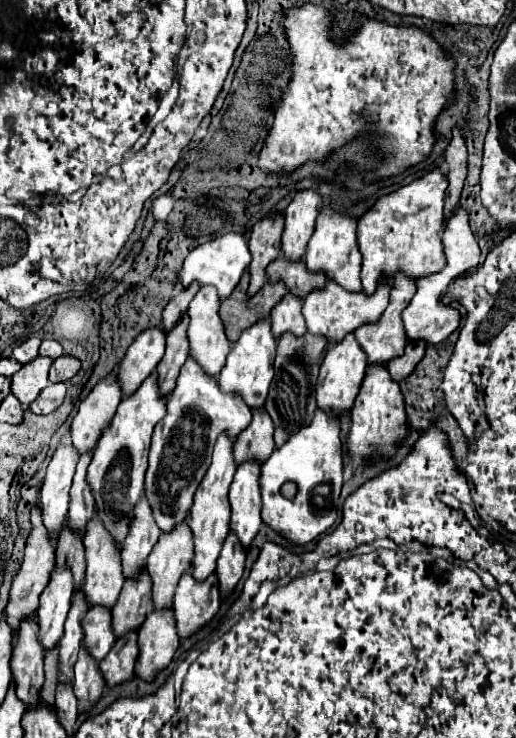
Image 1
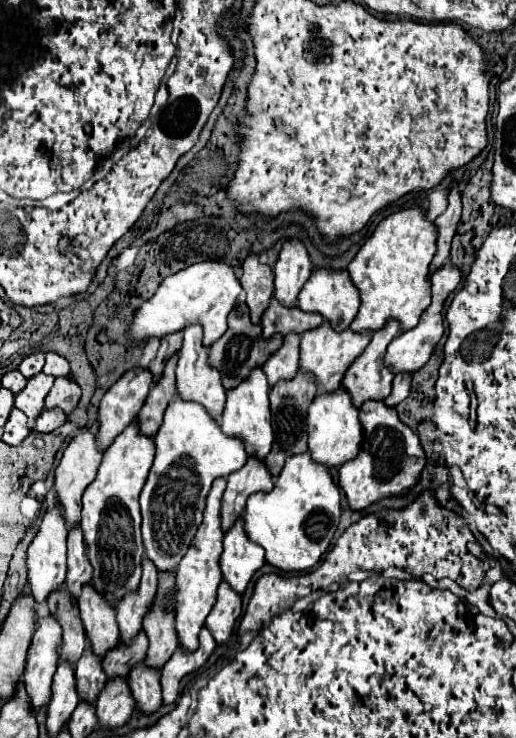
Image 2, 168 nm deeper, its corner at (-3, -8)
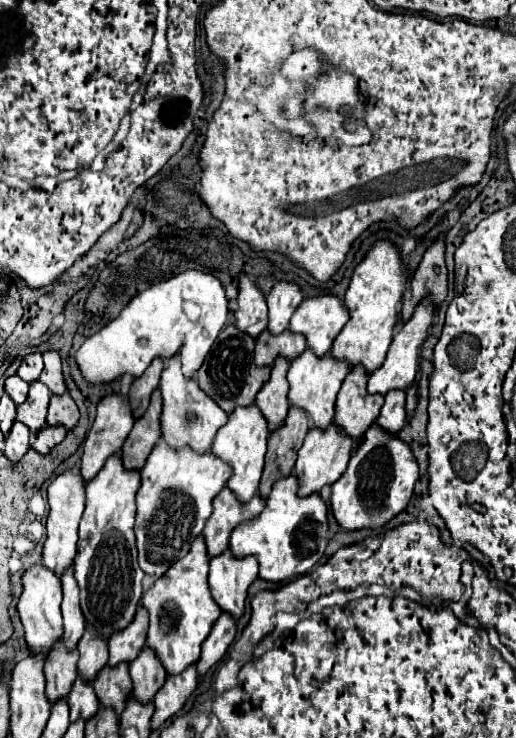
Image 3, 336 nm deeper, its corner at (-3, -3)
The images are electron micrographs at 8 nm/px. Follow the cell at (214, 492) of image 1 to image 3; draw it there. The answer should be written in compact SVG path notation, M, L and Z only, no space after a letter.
M197 536L197 540L193 540L191 544L189 554L175 562L141 598L141 604L149 610L147 644L159 654L169 674L183 672L189 664L199 660L201 644L209 636L211 626L221 614L221 608L217 608L217 602L209 592L207 574L209 554L205 552L205 540Z

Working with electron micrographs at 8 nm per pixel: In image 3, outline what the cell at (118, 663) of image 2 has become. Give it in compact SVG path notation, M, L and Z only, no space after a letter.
M117 664L117 668L105 666L95 682L97 698L101 700L101 706L111 706L117 710L117 714L125 708L125 700L131 696L131 676L129 676L129 664Z

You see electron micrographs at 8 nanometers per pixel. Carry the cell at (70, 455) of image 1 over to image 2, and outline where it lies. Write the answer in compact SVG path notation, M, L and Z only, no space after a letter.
M55 505L51 511L45 513L41 529L27 549L27 587L37 603L47 601L49 593L59 591L61 585L65 583L65 573L67 573L65 551L67 551L67 529L65 521L61 521L59 505Z

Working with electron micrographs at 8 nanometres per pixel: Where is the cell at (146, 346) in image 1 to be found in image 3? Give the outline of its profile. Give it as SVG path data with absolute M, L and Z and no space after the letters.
M109 394L97 404L97 418L83 444L81 474L87 482L103 468L111 454L121 450L133 422L133 416L129 416L129 396Z

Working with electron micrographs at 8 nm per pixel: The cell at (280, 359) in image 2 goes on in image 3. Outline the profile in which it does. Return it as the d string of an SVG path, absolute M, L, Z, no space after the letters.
M277 360L277 364L273 364L269 382L265 382L265 388L261 388L261 392L257 394L257 406L267 418L269 430L275 430L277 426L281 426L289 410L289 402L285 400L285 392L289 392L289 384L285 384L287 368L289 368L289 362Z

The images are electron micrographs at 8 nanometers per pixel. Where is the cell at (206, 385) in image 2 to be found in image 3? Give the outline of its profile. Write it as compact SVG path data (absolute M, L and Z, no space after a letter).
M171 356L169 360L165 360L159 388L163 394L161 432L163 432L165 440L173 448L189 444L197 452L209 450L217 430L227 422L227 414L221 410L221 406L215 400L209 400L209 396L205 396L205 392L201 392L195 378L185 380L185 374L181 372L181 356Z

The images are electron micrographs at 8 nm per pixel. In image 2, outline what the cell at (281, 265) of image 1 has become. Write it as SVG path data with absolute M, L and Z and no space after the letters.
M271 299L269 309L265 311L265 317L261 321L263 337L271 339L273 335L289 335L289 333L305 333L309 329L317 329L321 325L321 317L313 317L311 313L301 313L297 307L285 309L283 305L277 305L277 299Z

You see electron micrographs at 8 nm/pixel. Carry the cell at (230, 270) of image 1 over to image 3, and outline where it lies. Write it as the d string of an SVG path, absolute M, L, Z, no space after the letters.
M185 270L137 294L113 322L83 342L75 358L85 380L97 384L111 382L127 372L137 378L155 356L169 358L181 350L183 372L193 376L223 330L227 316L229 300L221 280L211 272Z

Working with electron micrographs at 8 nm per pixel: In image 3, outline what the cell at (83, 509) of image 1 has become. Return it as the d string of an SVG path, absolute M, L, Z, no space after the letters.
M73 566L65 570L61 576L63 582L63 640L67 648L75 648L79 638L83 636L85 630L85 618L81 614L81 604L79 604L79 590L77 590L77 580L73 576Z

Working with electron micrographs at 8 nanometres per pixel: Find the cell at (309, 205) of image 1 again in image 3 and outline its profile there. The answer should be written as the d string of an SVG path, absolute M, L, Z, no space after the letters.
M275 282L275 286L267 294L269 330L273 334L287 330L291 314L295 312L295 308L301 300L303 300L303 294L301 294L299 284L295 284L295 282Z

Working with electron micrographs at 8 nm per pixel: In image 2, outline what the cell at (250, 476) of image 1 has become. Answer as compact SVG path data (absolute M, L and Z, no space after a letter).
M237 521L237 525L223 539L223 553L219 559L223 581L235 593L243 595L253 573L263 567L263 555L261 547L253 545L245 533L241 533L241 521Z

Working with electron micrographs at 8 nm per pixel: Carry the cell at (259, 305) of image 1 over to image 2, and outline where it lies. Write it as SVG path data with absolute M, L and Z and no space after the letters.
M237 303L229 315L229 329L209 347L209 365L221 373L221 383L225 391L231 391L241 381L245 381L251 371L263 365L279 347L283 345L283 337L275 337L273 341L265 341L261 337L261 325L253 325L249 319L249 309L245 303Z

